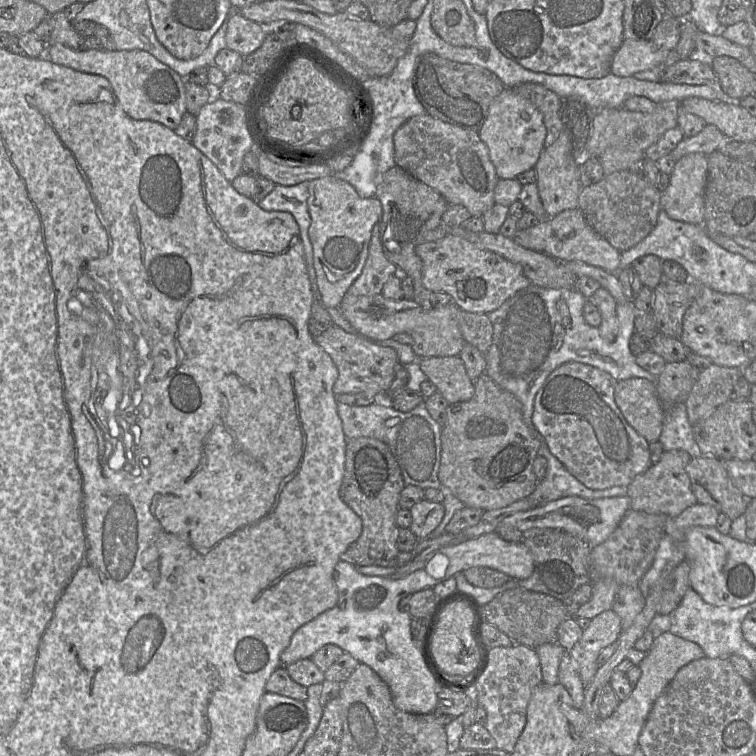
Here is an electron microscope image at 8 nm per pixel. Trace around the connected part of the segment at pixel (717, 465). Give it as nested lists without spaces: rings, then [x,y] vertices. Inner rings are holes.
[[[693,455],[685,470],[697,503],[713,506],[730,520],[744,514],[750,499],[745,498],[734,486],[723,460]]]

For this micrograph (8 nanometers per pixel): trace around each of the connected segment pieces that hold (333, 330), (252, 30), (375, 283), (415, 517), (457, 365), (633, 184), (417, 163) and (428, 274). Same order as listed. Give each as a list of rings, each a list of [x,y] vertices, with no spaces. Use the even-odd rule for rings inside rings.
[[[334,324],[314,339],[328,353],[337,367],[338,378],[333,385],[335,395],[365,393],[381,396],[378,400],[386,398],[385,394],[395,377],[399,362],[393,348],[380,346],[360,334],[348,333]]]
[[[233,11],[225,36],[226,47],[247,56],[256,51],[266,37],[265,27]]]
[[[376,223],[368,248],[368,257],[361,274],[348,289],[354,296],[381,294],[387,280],[398,271],[398,267],[385,256],[380,240],[380,223]]]
[[[423,499],[414,504],[410,512],[412,522],[409,529],[418,540],[422,540],[428,538],[428,535],[440,524],[445,509],[442,503]]]
[[[459,356],[420,358],[420,367],[448,404],[469,400],[475,392],[474,380],[466,373]]]
[[[628,169],[613,172],[595,184],[582,187],[577,208],[602,238],[623,252],[634,247],[654,229],[661,210],[660,198],[661,192],[656,185]]]
[[[424,114],[411,117],[402,124],[394,133],[393,144],[396,165],[436,190],[448,204],[462,205],[472,216],[482,216],[495,204],[494,189],[499,178],[490,159],[489,150],[480,139],[478,132]]]
[[[447,234],[440,240],[421,243],[415,248],[415,252],[422,261],[422,283],[424,288],[431,292],[449,294],[452,297],[452,302],[457,307],[468,312],[488,314],[498,309],[518,291],[531,284],[519,264],[511,262],[494,252],[481,249],[457,235]]]

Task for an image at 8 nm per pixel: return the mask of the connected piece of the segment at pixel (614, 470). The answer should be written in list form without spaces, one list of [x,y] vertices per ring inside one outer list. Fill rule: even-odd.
[[[566,362],[547,377],[534,400],[535,430],[566,470],[592,490],[627,487],[652,465],[649,443],[628,424],[615,403],[616,383],[596,367]]]

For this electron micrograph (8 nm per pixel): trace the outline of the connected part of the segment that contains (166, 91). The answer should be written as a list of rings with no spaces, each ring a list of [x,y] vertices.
[[[48,44],[45,57],[57,65],[107,78],[121,107],[134,120],[158,122],[174,131],[187,112],[184,78],[144,50],[74,50]]]

